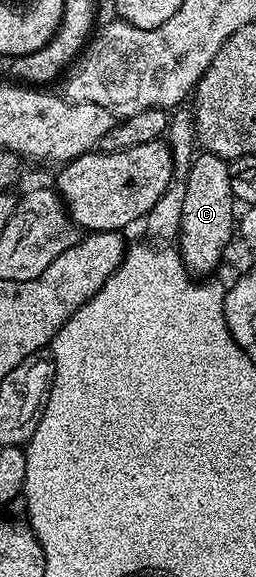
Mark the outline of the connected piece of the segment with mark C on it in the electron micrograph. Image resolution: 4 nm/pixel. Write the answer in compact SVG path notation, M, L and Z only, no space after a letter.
M199 150L185 178L184 185L184 217L180 217L180 229L176 240L176 250L182 256L182 264L194 277L210 277L218 267L230 238L236 235L236 200L232 193L232 181L230 180L230 165L227 160L216 157L211 151Z

